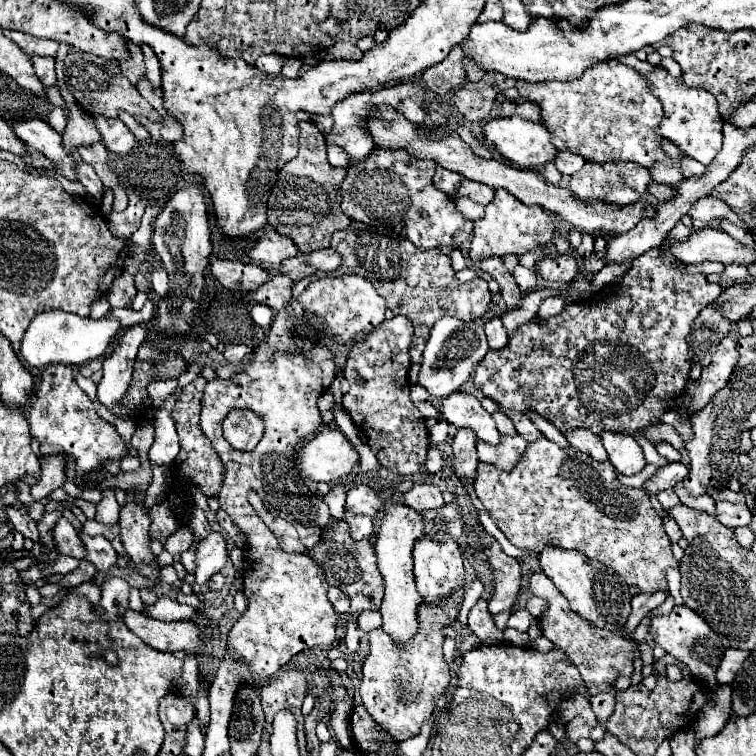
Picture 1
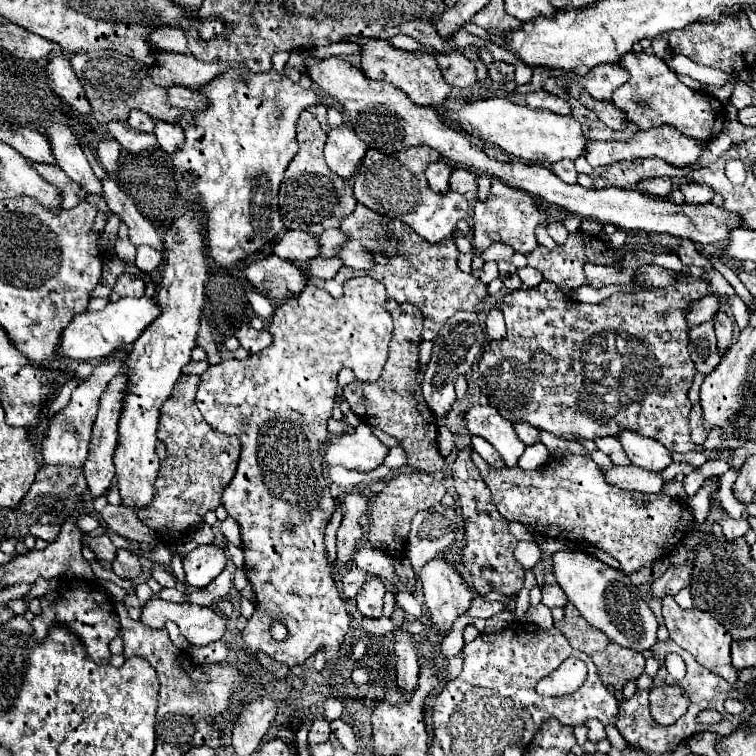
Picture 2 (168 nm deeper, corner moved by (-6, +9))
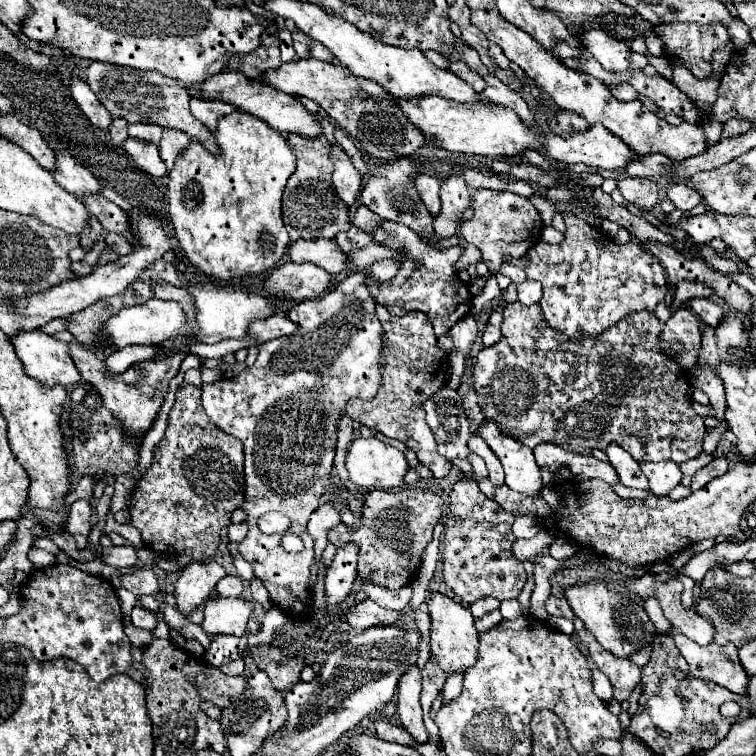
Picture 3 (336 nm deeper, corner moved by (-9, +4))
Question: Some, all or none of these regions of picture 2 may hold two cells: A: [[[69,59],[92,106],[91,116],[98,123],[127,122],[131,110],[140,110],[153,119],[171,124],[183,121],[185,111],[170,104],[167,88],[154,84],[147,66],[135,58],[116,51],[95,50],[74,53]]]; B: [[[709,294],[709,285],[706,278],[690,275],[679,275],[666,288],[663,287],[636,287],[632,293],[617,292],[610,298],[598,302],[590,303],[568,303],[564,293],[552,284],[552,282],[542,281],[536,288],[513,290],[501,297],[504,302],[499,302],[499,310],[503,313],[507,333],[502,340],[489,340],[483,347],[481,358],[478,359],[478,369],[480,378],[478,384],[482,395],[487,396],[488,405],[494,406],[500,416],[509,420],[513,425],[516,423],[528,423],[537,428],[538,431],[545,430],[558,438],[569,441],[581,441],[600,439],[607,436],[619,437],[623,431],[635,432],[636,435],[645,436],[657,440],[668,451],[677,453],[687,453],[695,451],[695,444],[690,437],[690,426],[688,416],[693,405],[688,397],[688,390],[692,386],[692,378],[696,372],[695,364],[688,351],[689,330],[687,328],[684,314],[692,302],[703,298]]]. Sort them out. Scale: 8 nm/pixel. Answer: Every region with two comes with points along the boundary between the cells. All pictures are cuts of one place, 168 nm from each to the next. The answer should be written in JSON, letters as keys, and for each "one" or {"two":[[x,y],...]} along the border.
{"A":"one","B":"one"}

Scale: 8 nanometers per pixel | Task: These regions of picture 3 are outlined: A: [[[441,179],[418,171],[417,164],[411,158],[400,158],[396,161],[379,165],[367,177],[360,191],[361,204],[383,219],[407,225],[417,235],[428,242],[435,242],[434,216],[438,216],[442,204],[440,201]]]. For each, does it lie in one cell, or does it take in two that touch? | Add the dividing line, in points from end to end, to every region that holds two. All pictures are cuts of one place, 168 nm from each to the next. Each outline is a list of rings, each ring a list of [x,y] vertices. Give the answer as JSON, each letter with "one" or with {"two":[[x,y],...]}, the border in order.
{"A":{"two":[[421,173],[414,180],[414,186],[422,203],[433,216]]}}

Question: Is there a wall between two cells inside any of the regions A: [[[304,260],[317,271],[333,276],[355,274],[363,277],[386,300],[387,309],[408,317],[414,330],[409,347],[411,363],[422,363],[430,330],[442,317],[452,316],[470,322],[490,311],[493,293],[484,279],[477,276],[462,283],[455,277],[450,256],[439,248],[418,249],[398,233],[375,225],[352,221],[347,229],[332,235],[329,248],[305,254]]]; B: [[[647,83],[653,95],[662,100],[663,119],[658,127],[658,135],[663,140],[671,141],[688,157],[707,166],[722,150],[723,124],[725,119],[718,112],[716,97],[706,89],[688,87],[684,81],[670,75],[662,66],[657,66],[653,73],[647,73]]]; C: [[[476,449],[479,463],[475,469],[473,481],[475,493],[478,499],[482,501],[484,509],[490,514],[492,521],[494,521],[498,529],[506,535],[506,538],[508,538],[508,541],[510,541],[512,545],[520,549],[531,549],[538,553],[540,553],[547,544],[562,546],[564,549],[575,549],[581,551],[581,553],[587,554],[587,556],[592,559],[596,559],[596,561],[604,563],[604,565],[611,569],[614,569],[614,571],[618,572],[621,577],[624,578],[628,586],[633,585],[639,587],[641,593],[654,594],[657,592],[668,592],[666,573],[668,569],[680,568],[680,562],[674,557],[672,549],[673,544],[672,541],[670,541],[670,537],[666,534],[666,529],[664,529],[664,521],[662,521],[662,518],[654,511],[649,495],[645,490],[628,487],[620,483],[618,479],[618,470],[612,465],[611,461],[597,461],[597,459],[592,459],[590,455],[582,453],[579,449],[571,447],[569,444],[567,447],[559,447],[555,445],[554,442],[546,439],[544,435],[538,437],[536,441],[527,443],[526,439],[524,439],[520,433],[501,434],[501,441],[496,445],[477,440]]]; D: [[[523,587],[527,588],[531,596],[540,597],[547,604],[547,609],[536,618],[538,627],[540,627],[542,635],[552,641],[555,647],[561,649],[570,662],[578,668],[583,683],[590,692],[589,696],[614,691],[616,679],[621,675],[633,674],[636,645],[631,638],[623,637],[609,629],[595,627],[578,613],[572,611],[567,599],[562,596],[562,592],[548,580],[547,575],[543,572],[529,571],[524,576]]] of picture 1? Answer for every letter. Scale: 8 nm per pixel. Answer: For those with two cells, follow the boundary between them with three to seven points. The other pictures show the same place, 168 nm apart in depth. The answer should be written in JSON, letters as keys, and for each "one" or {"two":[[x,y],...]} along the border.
{"A":{"two":[[329,248],[335,250],[340,256],[340,263],[332,274]]},"B":"one","C":{"two":[[528,443],[520,459],[510,469],[501,469],[490,462],[479,462]]},"D":"one"}

